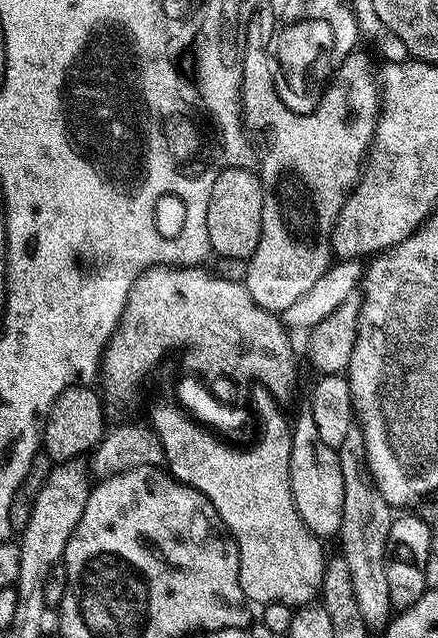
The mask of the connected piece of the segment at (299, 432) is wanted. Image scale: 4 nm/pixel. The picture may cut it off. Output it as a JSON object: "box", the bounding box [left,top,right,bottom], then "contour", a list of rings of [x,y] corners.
{"box":[289,409,343,540],"contour":[[[301,409],[297,416],[292,416],[293,440],[291,441],[291,457],[289,458],[289,484],[295,501],[295,509],[299,517],[303,517],[303,525],[311,529],[318,539],[328,540],[328,535],[336,536],[341,530],[343,521],[343,465],[339,465],[338,448],[329,447],[319,437],[315,426],[315,417],[307,409]]]}

